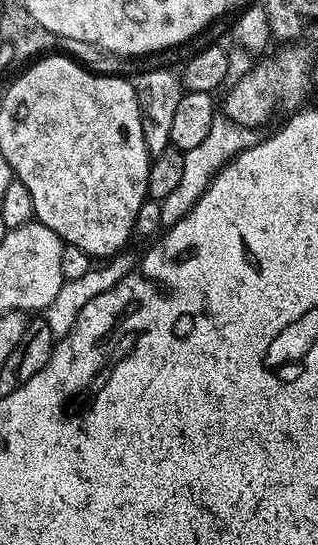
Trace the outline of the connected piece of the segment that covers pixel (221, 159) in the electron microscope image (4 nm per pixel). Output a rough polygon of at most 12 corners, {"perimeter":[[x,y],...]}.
{"perimeter":[[218,115],[184,153],[161,202],[162,228],[186,217],[217,173],[259,137]]}

